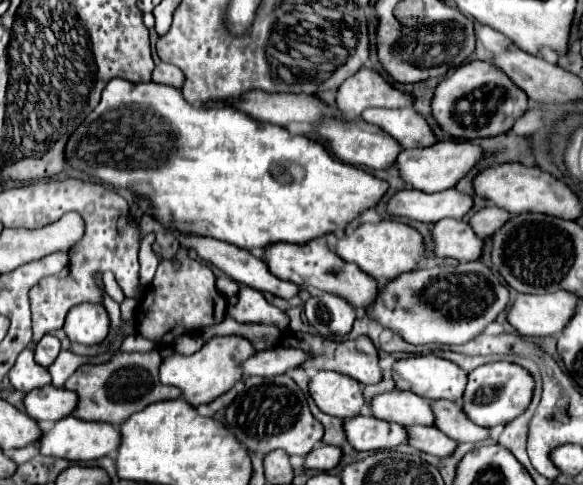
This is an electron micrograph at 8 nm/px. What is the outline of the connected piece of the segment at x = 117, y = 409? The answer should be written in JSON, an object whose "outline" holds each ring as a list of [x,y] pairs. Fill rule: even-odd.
{"outline":[[[150,350],[150,352],[116,354],[106,364],[82,364],[64,384],[66,390],[72,390],[78,394],[78,404],[76,404],[72,416],[76,416],[80,420],[108,422],[108,424],[118,426],[130,414],[144,410],[148,404],[178,398],[180,396],[178,388],[164,386],[158,380],[160,362],[162,362],[160,352]]]}

